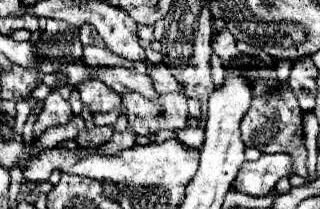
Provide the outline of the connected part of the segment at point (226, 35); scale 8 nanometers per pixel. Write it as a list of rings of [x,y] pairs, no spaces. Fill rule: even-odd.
[[[220,30],[214,40],[212,40],[212,50],[214,54],[220,56],[222,60],[222,66],[228,66],[232,62],[232,58],[248,52],[248,54],[256,54],[256,48],[248,46],[248,44],[238,44],[234,40],[234,36],[228,32],[228,30]]]

